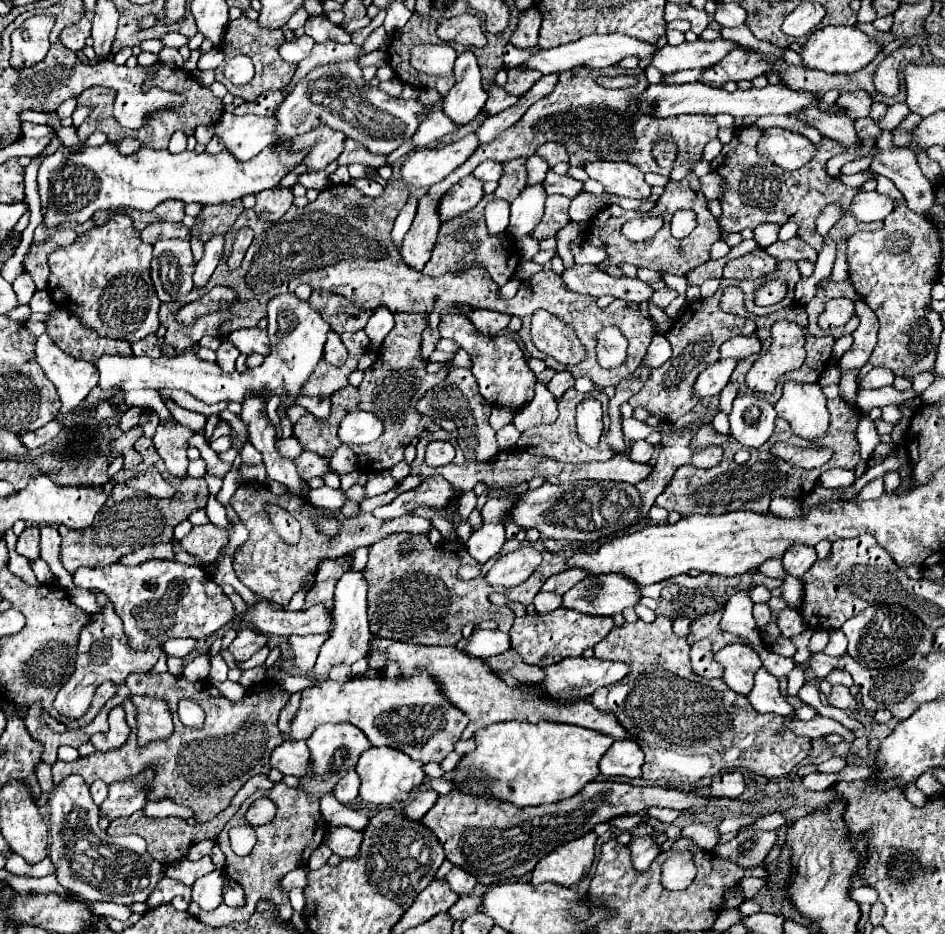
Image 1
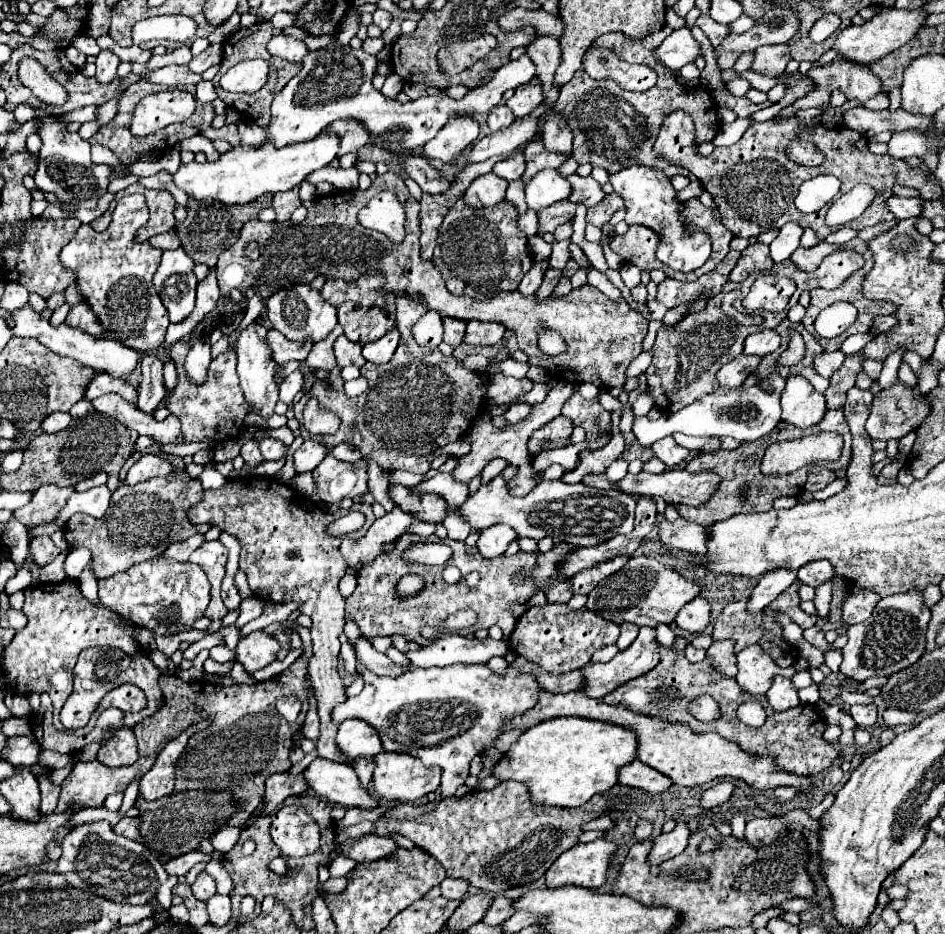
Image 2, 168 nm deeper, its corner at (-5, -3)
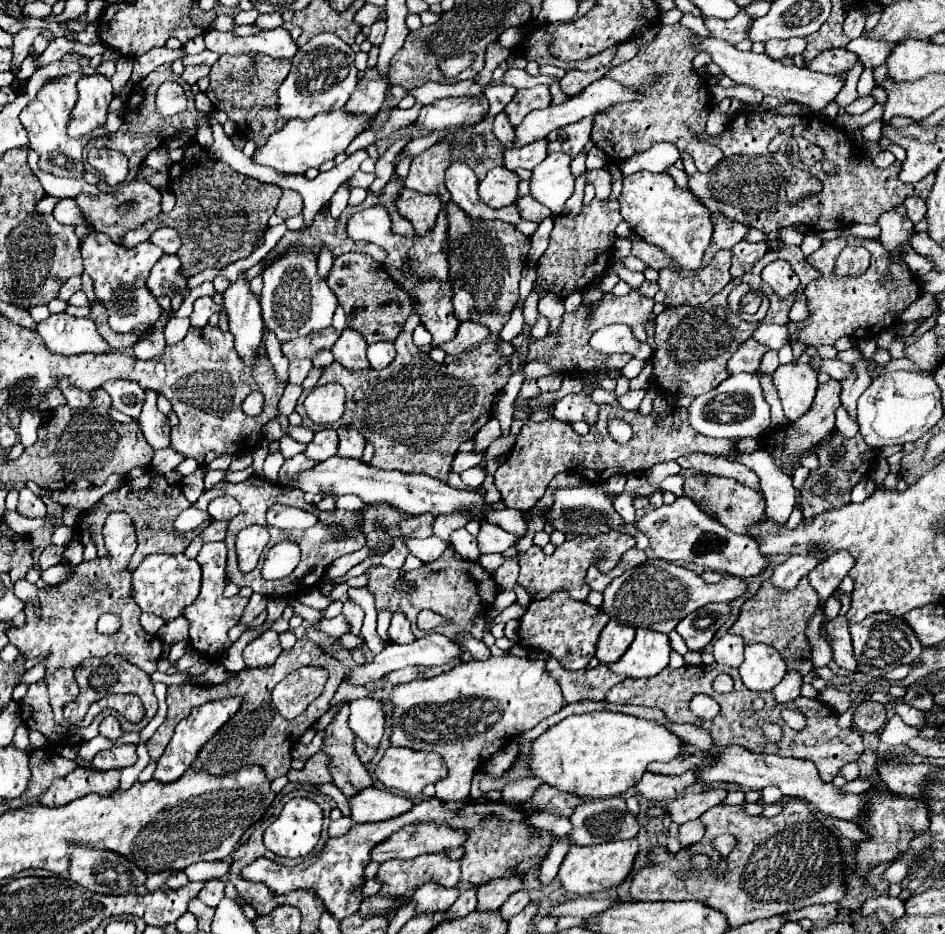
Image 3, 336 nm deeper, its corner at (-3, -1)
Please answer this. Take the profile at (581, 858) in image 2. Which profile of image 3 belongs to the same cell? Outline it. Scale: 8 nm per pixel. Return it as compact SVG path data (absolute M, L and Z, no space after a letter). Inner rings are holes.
M637 840L609 842L609 844L599 844L599 846L577 846L577 848L571 848L569 854L565 856L557 878L561 880L563 888L573 894L603 892L603 890L619 886L629 876L637 852L639 852Z

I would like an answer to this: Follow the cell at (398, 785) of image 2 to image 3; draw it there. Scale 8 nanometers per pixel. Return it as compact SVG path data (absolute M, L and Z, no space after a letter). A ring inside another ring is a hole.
M391 746L385 756L381 758L381 762L375 768L375 776L379 778L379 782L385 786L385 790L397 790L395 794L403 794L403 796L417 796L427 784L435 784L439 780L443 780L447 776L447 768L441 760L441 756L437 756L435 752L417 752L411 748L395 748Z

